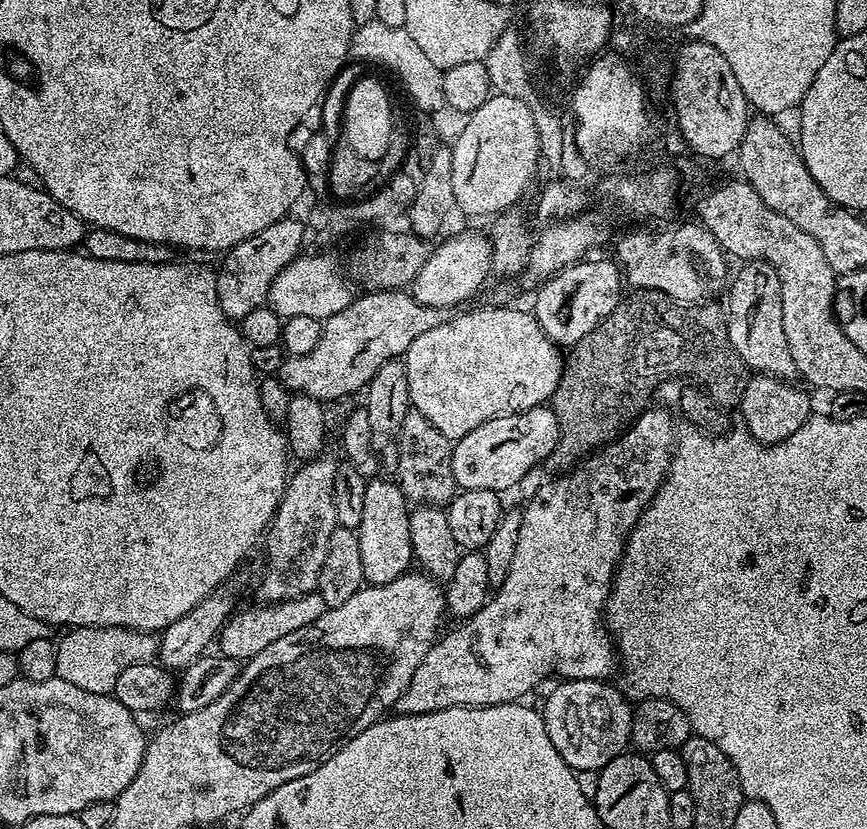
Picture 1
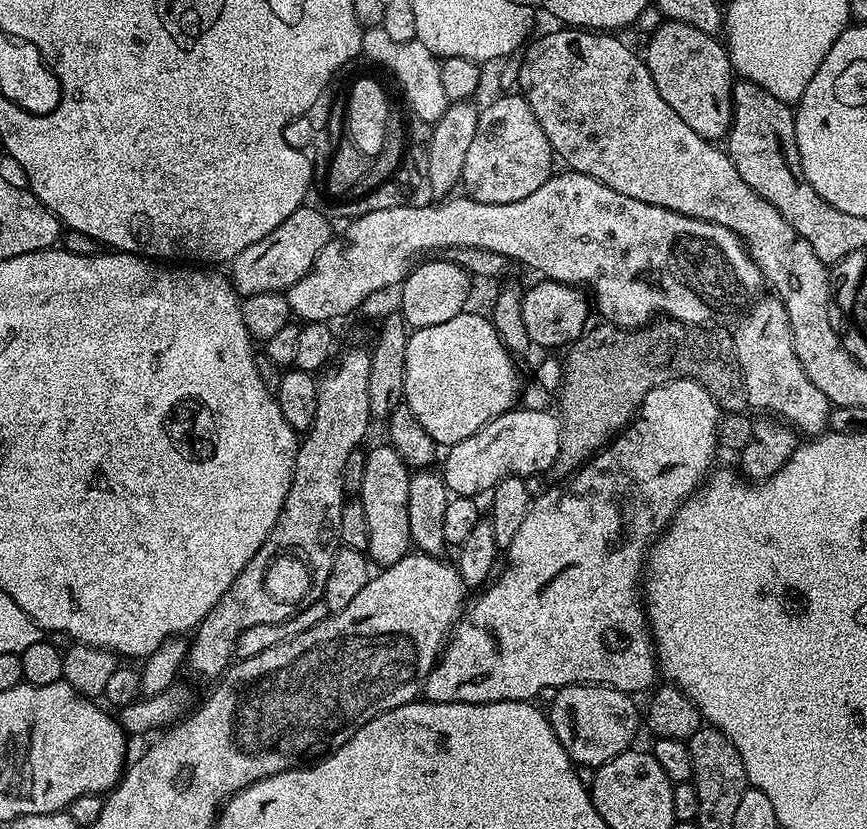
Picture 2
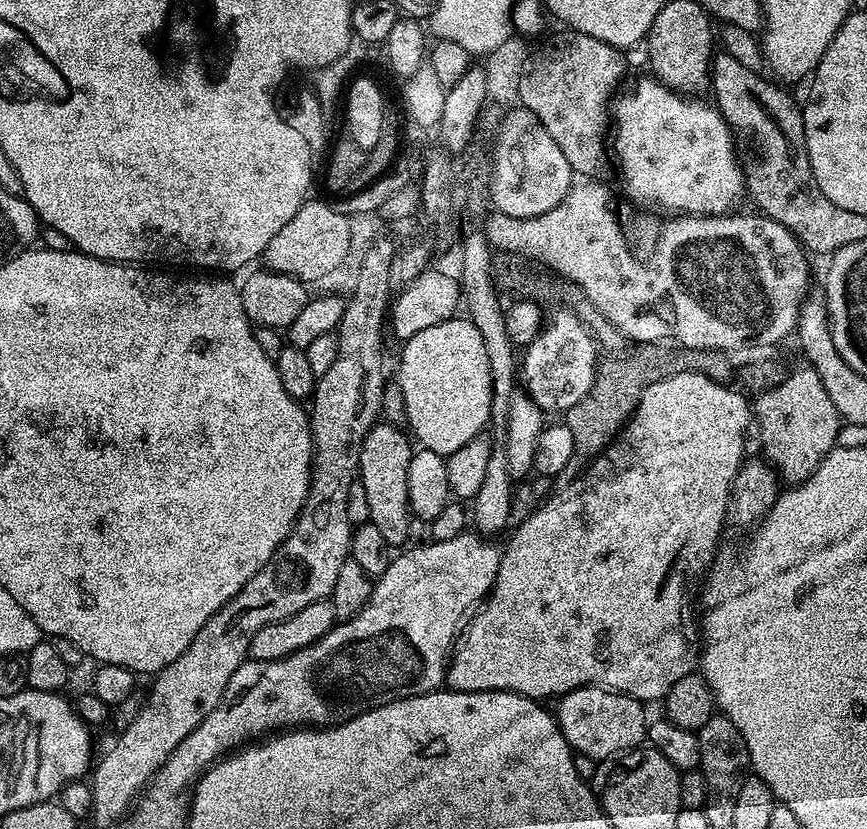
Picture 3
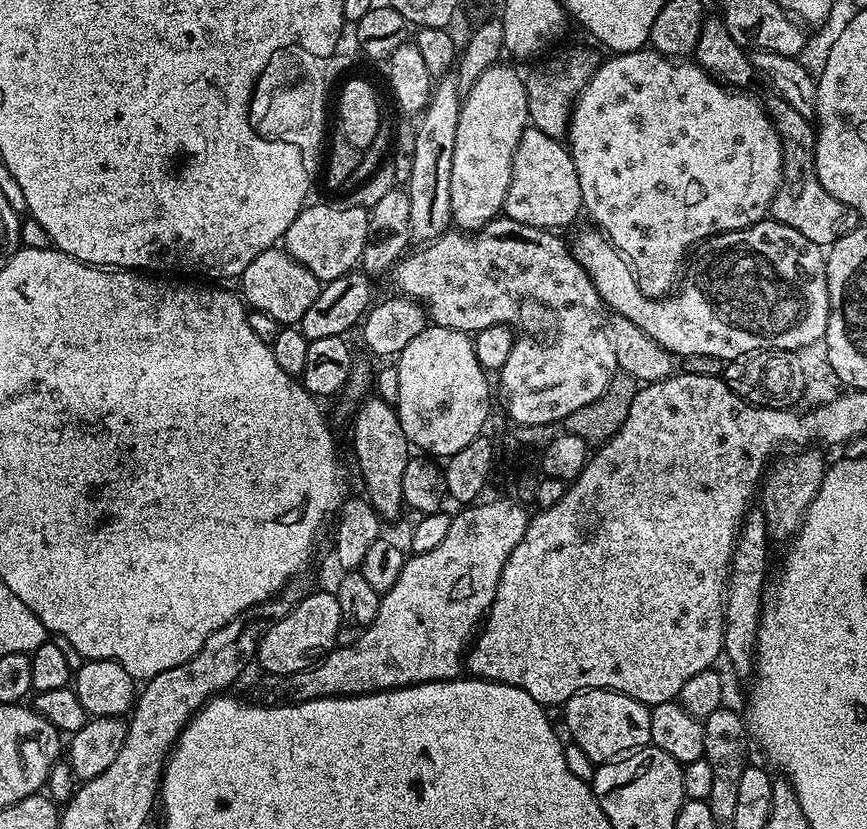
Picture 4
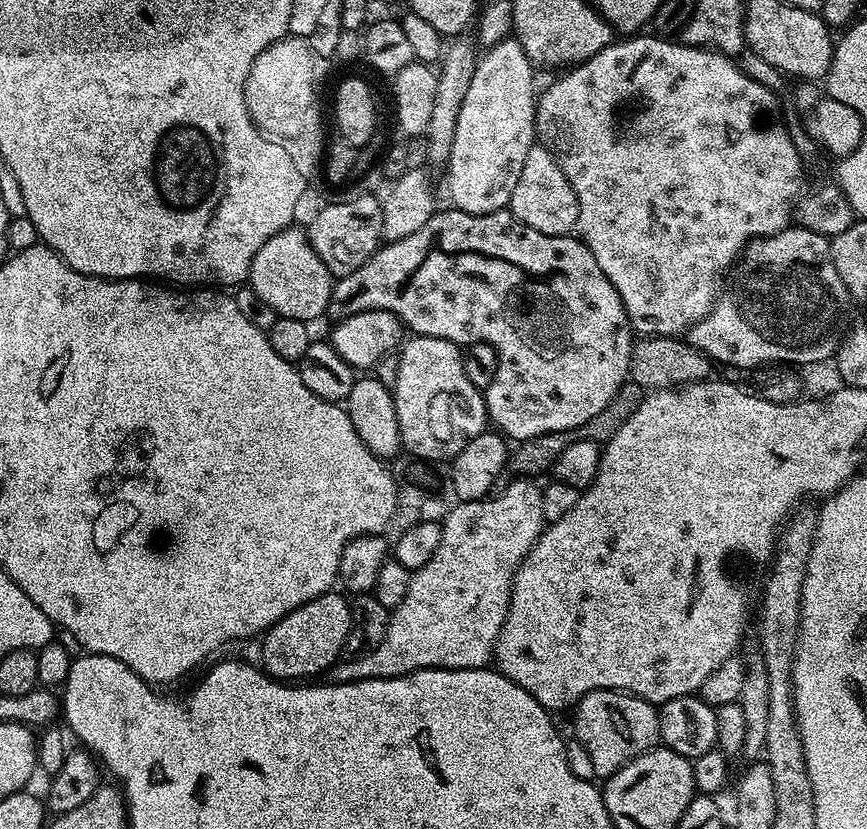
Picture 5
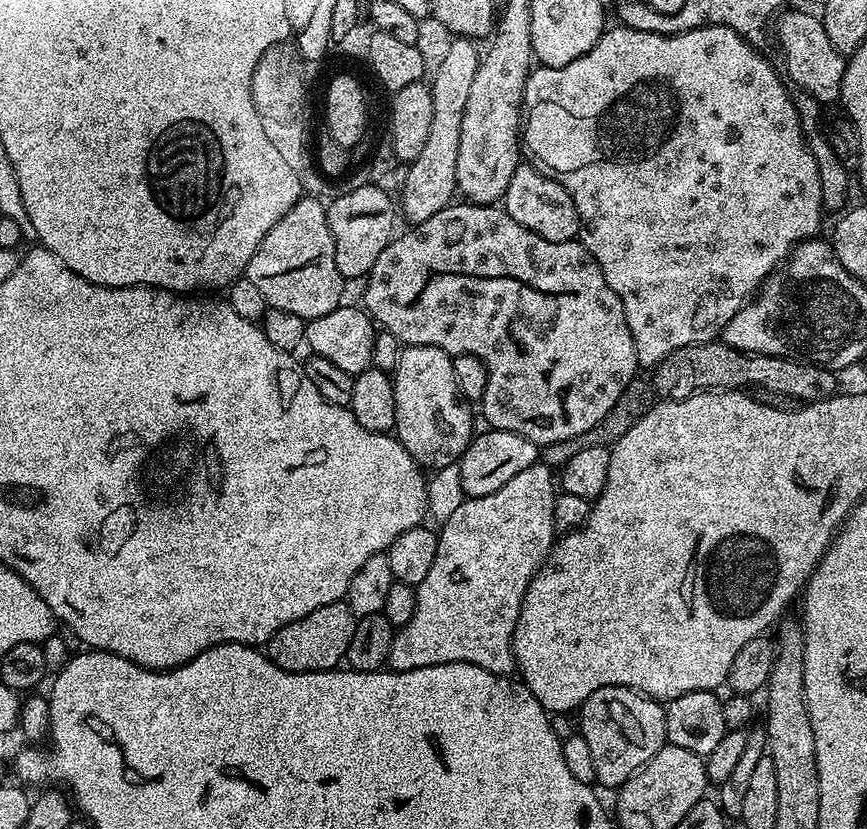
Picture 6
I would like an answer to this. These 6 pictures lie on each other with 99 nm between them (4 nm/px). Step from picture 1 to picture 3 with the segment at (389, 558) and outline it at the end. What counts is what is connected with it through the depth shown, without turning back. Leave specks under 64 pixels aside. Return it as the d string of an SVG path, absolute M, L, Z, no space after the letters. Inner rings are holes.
M377 422L366 434L362 442L360 455L360 471L358 478L366 490L366 506L370 506L368 519L378 526L382 538L386 538L389 546L400 544L408 536L408 520L410 511L407 498L407 467L414 453L414 444L395 424Z

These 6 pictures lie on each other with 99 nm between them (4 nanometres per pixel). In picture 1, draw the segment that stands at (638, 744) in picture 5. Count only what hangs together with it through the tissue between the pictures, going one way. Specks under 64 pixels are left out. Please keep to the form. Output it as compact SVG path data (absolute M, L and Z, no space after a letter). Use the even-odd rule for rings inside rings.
M564 680L547 693L545 700L548 701L542 707L546 734L550 734L554 750L562 754L573 770L602 769L630 744L634 734L633 705L619 687L611 688L610 685L603 680Z

